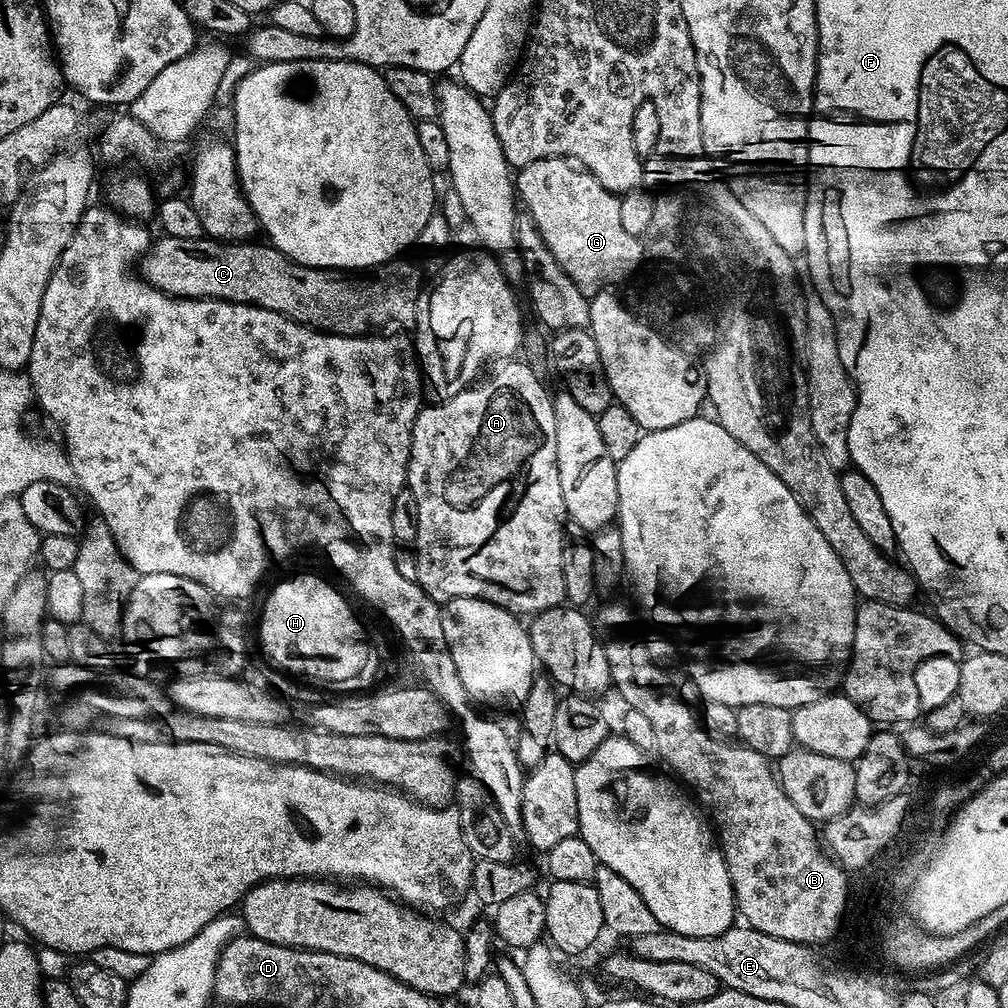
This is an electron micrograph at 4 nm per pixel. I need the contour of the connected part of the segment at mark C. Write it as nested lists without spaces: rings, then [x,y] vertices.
[[[161,235],[160,240],[153,239],[150,247],[138,261],[139,275],[151,285],[152,288],[162,290],[167,296],[175,296],[186,300],[233,300],[236,304],[253,304],[266,310],[281,312],[283,316],[289,316],[299,324],[307,324],[309,328],[318,328],[325,332],[336,332],[339,336],[359,336],[371,333],[379,324],[388,324],[393,320],[396,324],[411,325],[416,319],[416,304],[420,301],[422,283],[420,284],[420,272],[412,264],[407,264],[404,258],[397,258],[389,263],[382,264],[378,268],[357,274],[352,270],[337,270],[334,268],[311,268],[305,264],[295,264],[289,256],[283,256],[277,248],[272,247],[271,243],[256,244],[257,242],[217,242],[211,238],[170,238]]]

